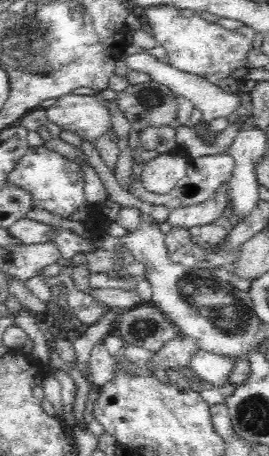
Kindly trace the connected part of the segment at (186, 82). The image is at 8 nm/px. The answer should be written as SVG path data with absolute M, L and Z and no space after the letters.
M134 53L134 55L128 55L126 57L126 66L130 71L140 71L146 73L152 81L161 84L167 91L173 94L184 96L190 100L196 109L200 109L202 112L202 122L210 122L216 117L226 117L235 110L238 106L243 106L241 103L241 94L226 94L226 92L219 90L217 86L211 85L206 82L206 79L192 77L190 74L180 73L178 70L174 70L168 63L162 63L154 55L148 53Z

